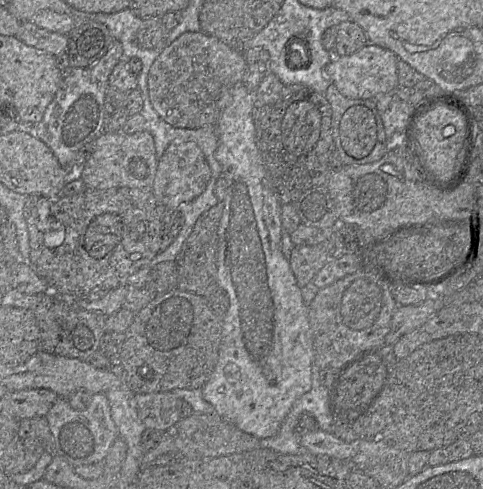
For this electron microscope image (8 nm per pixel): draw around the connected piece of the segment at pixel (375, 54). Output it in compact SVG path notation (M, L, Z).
M368 42L351 55L334 57L325 67L325 75L349 99L375 99L399 87L397 60L390 50Z

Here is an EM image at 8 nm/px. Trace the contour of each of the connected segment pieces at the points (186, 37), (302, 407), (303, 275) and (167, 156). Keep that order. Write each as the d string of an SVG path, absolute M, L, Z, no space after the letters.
M203 31L185 32L160 51L150 68L148 89L152 106L164 121L177 128L195 129L215 125L219 117L218 101L222 93L241 83L247 64L244 53L233 50L218 38Z
M313 364L311 390L303 394L294 402L276 435L260 439L260 448L272 449L282 454L289 455L311 454L310 451L300 443L300 436L302 435L302 432L303 434L310 433L313 426L315 429L333 433L335 414L331 413L328 407L328 388L321 382L321 370L323 369Z
M321 243L294 246L289 263L298 285L302 288L312 282L328 260L327 243Z
M171 142L158 160L152 192L162 204L169 208L178 208L180 204L190 202L201 195L210 178L210 167L202 150L195 142Z

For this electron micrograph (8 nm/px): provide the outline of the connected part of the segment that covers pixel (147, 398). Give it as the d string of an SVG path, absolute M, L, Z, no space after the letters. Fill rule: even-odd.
M170 392L135 394L139 419L146 428L166 431L181 417L178 410L178 398Z

